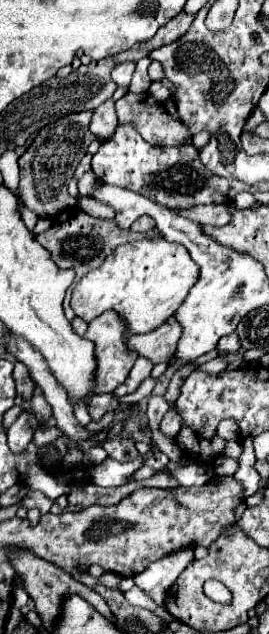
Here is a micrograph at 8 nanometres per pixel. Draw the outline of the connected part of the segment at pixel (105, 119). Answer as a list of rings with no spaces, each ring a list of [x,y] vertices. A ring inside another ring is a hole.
[[[106,100],[102,106],[98,106],[94,110],[94,116],[90,122],[90,132],[108,140],[114,134],[116,126],[118,126],[118,118],[116,118],[116,110],[114,110],[114,102]]]

